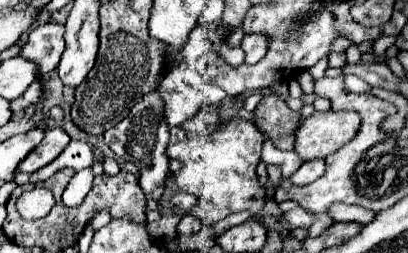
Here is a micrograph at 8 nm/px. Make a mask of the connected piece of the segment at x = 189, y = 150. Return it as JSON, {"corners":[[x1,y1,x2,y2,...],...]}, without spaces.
{"corners":[[232,118,208,136,196,136,168,146,168,156,182,162,182,168,174,174,174,180,180,192,190,192,198,198,192,214,198,216,204,226,212,226,236,212,250,212,252,216,258,216,264,210,266,190,256,172,262,142,264,138,252,122,246,122,244,118]]}

